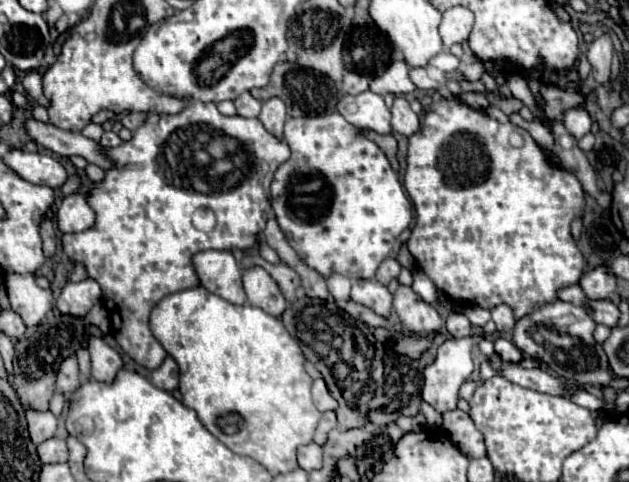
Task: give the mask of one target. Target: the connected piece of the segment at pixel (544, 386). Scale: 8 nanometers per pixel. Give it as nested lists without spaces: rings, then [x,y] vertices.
[[[493,353],[491,357],[487,357],[487,361],[491,363],[491,367],[503,375],[505,379],[521,385],[521,387],[527,387],[527,389],[535,389],[535,391],[541,391],[541,393],[553,393],[553,395],[565,395],[565,385],[561,379],[557,379],[555,375],[551,375],[549,371],[541,369],[541,367],[535,367],[535,369],[525,369],[521,365],[515,365],[515,363],[507,363],[503,361],[497,353]]]

